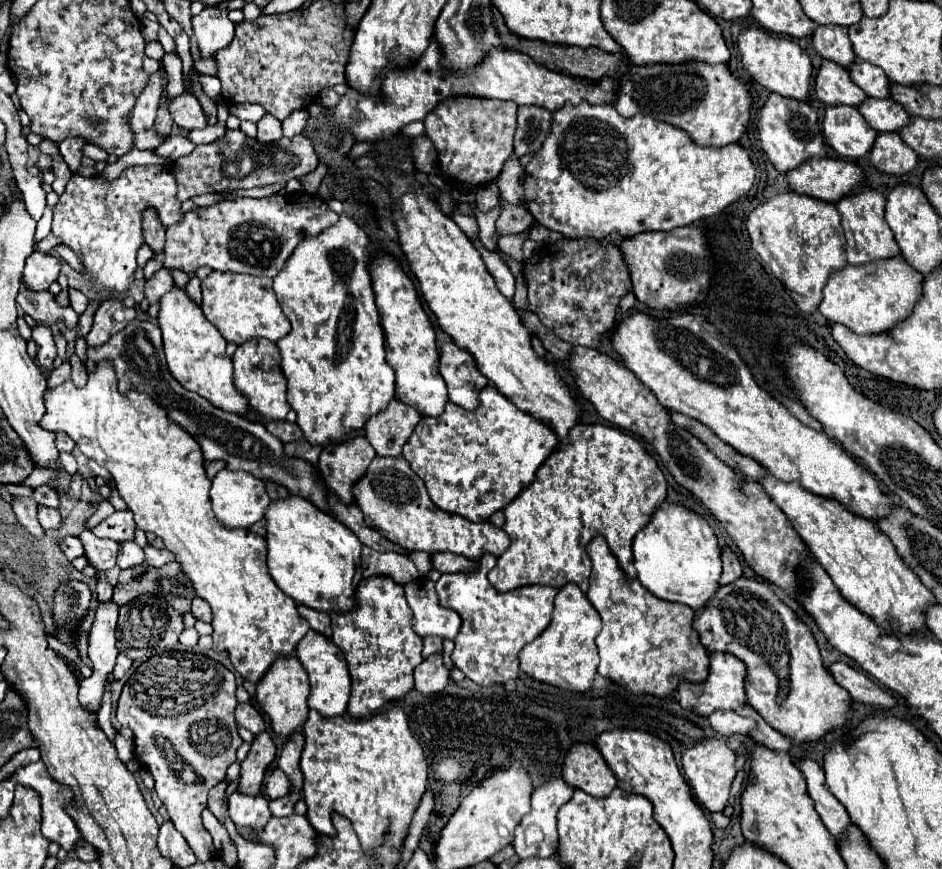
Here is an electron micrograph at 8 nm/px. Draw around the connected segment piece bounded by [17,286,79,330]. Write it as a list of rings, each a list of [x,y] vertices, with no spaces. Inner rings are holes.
[[[21,286],[17,304],[21,306],[21,310],[25,314],[29,314],[35,320],[35,324],[41,324],[41,326],[51,328],[53,324],[57,324],[61,320],[65,324],[65,328],[73,330],[79,320],[79,316],[75,314],[75,310],[71,306],[59,306],[55,296],[47,290],[39,292],[39,294],[31,294],[31,290]]]

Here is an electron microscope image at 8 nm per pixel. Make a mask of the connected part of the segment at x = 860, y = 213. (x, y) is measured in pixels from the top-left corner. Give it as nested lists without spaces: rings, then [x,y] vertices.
[[[863,188],[859,194],[839,200],[837,210],[843,218],[843,230],[847,236],[847,262],[851,266],[863,266],[899,254],[899,246],[893,238],[893,232],[885,222],[885,198],[881,194],[871,188]]]

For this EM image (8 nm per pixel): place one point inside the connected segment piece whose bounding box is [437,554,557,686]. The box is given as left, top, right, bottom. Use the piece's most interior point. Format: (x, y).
(496, 626)

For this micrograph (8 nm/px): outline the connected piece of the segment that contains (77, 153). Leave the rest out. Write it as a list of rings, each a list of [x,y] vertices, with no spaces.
[[[67,138],[59,144],[59,152],[61,152],[61,156],[63,156],[63,160],[65,160],[65,164],[69,166],[71,172],[77,172],[77,168],[79,168],[79,162],[81,162],[81,156],[83,156],[81,154],[83,146],[85,144],[83,144],[81,138]]]

